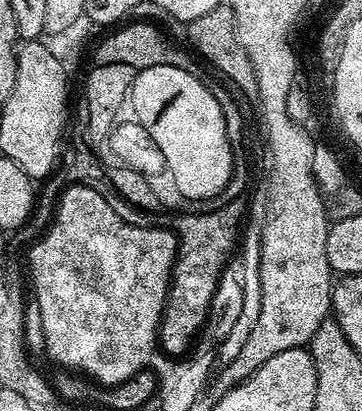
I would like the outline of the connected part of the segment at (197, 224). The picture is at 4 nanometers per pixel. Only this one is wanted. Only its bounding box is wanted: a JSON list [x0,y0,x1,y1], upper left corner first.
[158,200,244,359]

